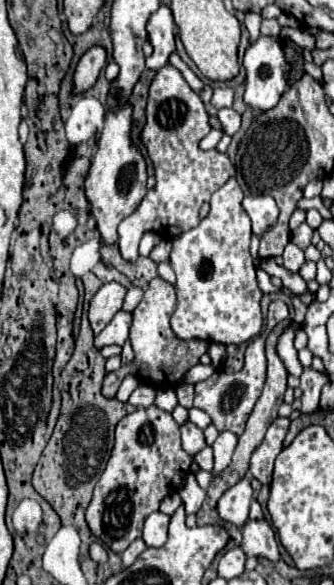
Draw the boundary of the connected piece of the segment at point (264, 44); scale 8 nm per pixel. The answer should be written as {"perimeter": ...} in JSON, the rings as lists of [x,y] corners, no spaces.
{"perimeter":[[[259,37],[247,51],[243,57],[243,67],[247,71],[247,79],[245,79],[245,103],[251,109],[259,109],[259,111],[269,111],[273,109],[281,95],[285,93],[287,87],[287,73],[289,73],[289,65],[283,57],[283,49],[281,49],[281,41],[277,37]]]}

